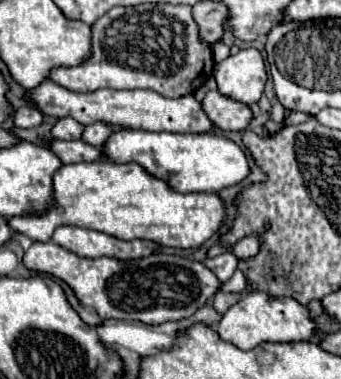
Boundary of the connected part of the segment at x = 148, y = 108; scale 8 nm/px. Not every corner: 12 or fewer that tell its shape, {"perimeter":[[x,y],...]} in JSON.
{"perimeter":[[46,81],[28,99],[84,125],[210,133],[194,95],[98,89]]}

